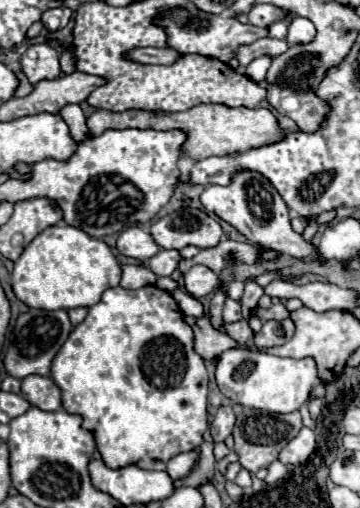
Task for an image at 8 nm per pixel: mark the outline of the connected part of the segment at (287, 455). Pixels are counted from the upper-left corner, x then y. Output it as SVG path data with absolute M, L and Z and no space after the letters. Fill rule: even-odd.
M303 428L279 454L279 460L283 464L303 464L311 458L311 454L317 448L317 440L315 440L315 432L309 428Z

